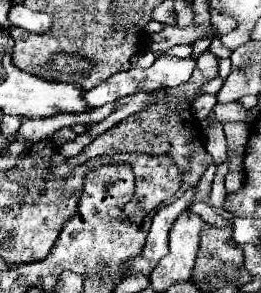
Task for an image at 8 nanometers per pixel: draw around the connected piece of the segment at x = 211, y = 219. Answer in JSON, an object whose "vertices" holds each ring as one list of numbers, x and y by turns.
{"vertices":[[197,202,197,204,193,204,191,210,193,210,195,214,199,214,199,216,201,216,205,222,209,222,210,225,221,228,230,225,228,220,222,218,213,208,211,208,211,206,207,206,205,202]]}

